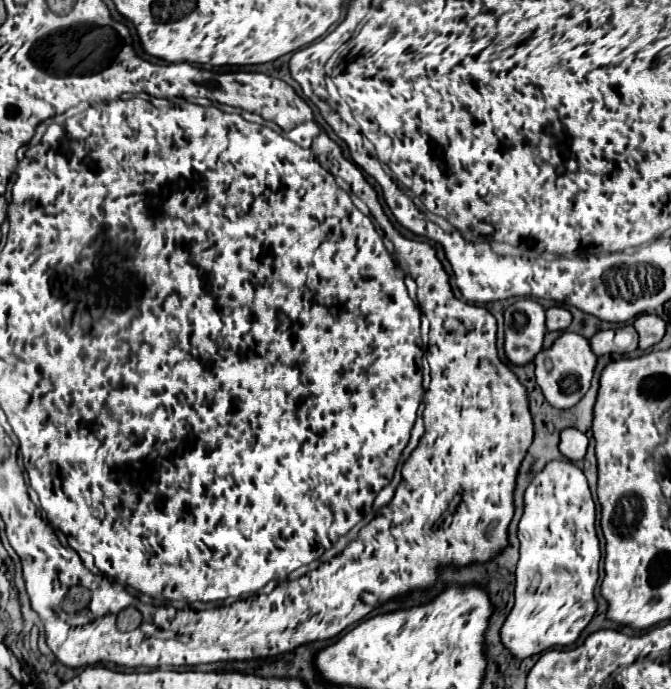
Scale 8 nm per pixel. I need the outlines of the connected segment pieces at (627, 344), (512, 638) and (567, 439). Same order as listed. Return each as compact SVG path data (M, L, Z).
M624 325L618 329L606 329L606 331L596 333L590 339L590 347L598 357L606 353L624 355L624 353L632 353L638 349L638 335L634 327L630 325Z
M550 461L528 485L526 493L524 493L524 515L518 523L518 539L522 543L520 547L520 561L518 561L518 567L516 567L516 603L502 627L502 643L510 649L510 653L514 653L516 657L530 657L534 653L542 653L546 649L552 649L552 647L566 647L566 645L572 645L576 643L576 639L580 637L580 633L588 627L588 623L592 621L592 617L596 615L598 611L598 601L594 597L594 589L596 589L596 583L598 583L598 563L600 563L600 543L598 543L598 537L596 537L596 529L594 529L594 501L592 501L592 495L590 495L590 489L588 489L588 481L584 477L584 473L572 465L572 463L566 463L566 461Z
M564 429L560 437L560 453L570 461L580 461L586 455L588 439L578 429Z

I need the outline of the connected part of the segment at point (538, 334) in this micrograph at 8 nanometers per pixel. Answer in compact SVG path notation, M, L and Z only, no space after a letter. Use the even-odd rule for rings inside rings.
M518 299L504 313L504 353L510 363L526 365L542 351L544 309L534 299Z

